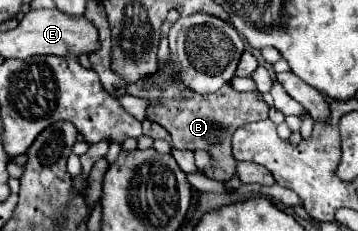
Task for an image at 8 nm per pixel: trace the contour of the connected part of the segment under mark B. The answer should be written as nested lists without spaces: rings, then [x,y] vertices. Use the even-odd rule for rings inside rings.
[[[141,83],[129,85],[129,93],[135,97],[149,99],[153,105],[147,109],[147,119],[165,127],[173,137],[175,149],[205,149],[211,155],[211,165],[203,169],[203,173],[215,181],[227,183],[235,175],[237,163],[233,163],[231,155],[231,137],[237,127],[243,127],[253,121],[261,121],[267,117],[269,107],[261,99],[261,93],[239,93],[231,87],[231,83],[221,87],[221,93],[211,95],[197,95],[187,87],[173,83],[165,85],[163,89],[157,87],[141,87]]]

